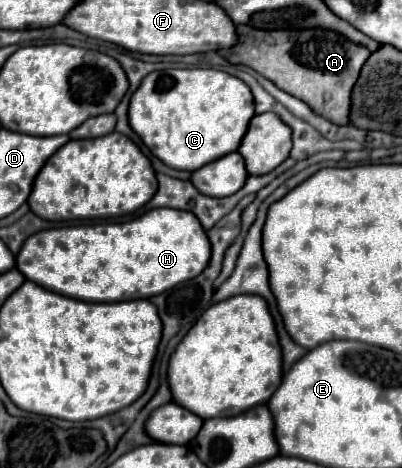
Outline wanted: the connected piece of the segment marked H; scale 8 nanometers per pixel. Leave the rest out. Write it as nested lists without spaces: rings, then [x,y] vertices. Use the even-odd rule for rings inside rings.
[[[152,209],[142,217],[102,217],[102,219],[76,219],[72,225],[54,227],[30,235],[16,253],[16,269],[28,279],[60,295],[76,297],[82,301],[130,301],[150,299],[174,285],[200,275],[210,261],[210,241],[198,219],[186,211]]]

